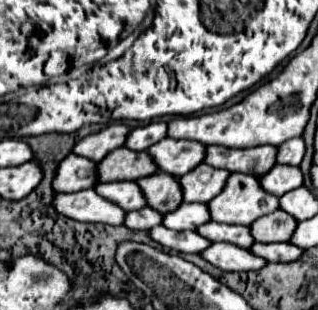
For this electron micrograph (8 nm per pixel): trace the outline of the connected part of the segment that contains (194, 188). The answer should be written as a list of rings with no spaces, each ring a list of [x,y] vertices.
[[[198,164],[194,170],[178,178],[182,188],[182,202],[210,202],[210,198],[222,190],[228,176],[230,172],[226,170]]]

